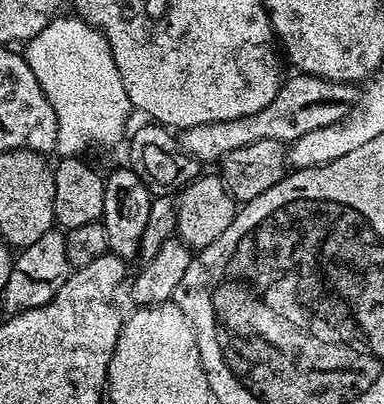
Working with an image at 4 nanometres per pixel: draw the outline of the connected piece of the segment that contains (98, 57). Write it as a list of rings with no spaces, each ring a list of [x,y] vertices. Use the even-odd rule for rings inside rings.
[[[63,17],[52,18],[36,38],[26,43],[25,57],[36,87],[57,118],[58,153],[79,156],[86,146],[113,145],[122,136],[133,107],[103,33],[82,17]]]

